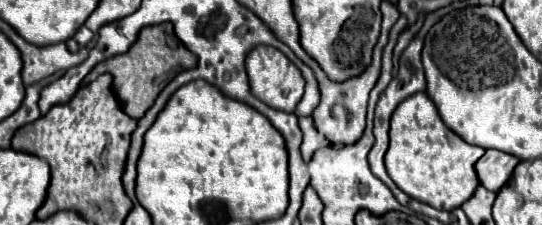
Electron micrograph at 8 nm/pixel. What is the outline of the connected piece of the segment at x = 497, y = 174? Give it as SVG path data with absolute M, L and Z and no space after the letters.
M486 150L486 154L476 162L476 174L482 186L486 186L492 192L498 192L512 176L516 164L516 156L508 156L506 152L498 150Z

